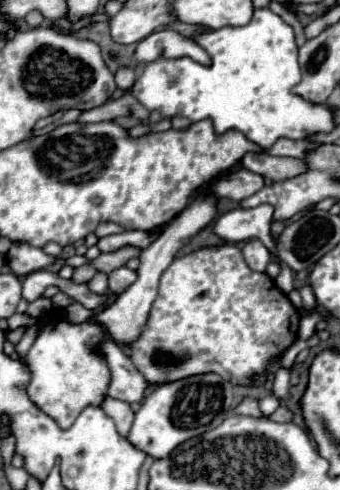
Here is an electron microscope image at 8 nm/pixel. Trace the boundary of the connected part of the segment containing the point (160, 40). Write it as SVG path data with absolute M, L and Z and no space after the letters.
M159 31L159 33L153 33L149 35L147 39L143 39L139 45L137 45L137 51L135 51L135 61L137 61L137 67L143 67L145 63L151 63L159 57L167 57L167 59L177 59L177 57L191 57L193 61L199 61L199 63L205 63L209 61L207 53L189 37L181 37L179 33L175 31Z

